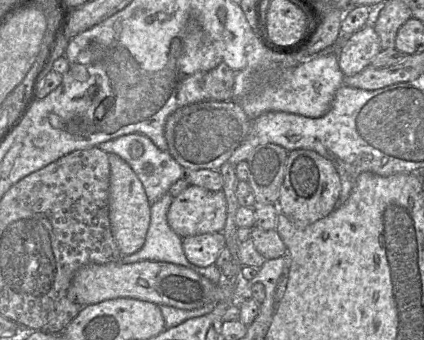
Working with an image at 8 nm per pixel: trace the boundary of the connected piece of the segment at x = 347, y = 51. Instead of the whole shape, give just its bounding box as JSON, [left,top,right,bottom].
[337,24,381,76]

